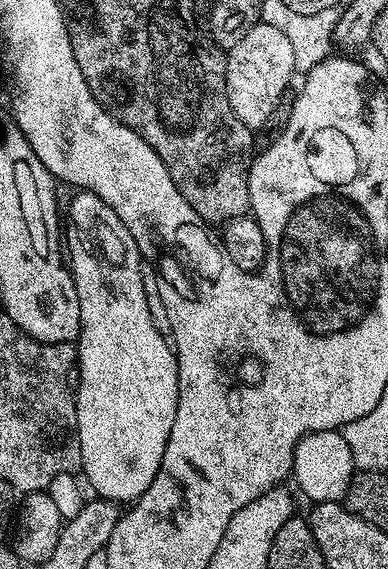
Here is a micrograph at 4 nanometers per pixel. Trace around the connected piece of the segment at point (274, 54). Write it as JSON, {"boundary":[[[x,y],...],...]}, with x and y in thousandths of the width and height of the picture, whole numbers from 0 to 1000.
{"boundary":[[[670,39],[647,46],[647,53],[637,53],[626,67],[616,67],[611,79],[588,86],[580,98],[580,135],[585,137],[585,172],[616,214],[626,214],[655,228],[680,227],[701,213],[693,209],[714,204],[714,190],[724,183],[729,165],[747,160],[745,146],[760,139],[760,88],[750,88],[750,72],[740,69],[740,60],[729,60],[711,46],[688,46]]]}

